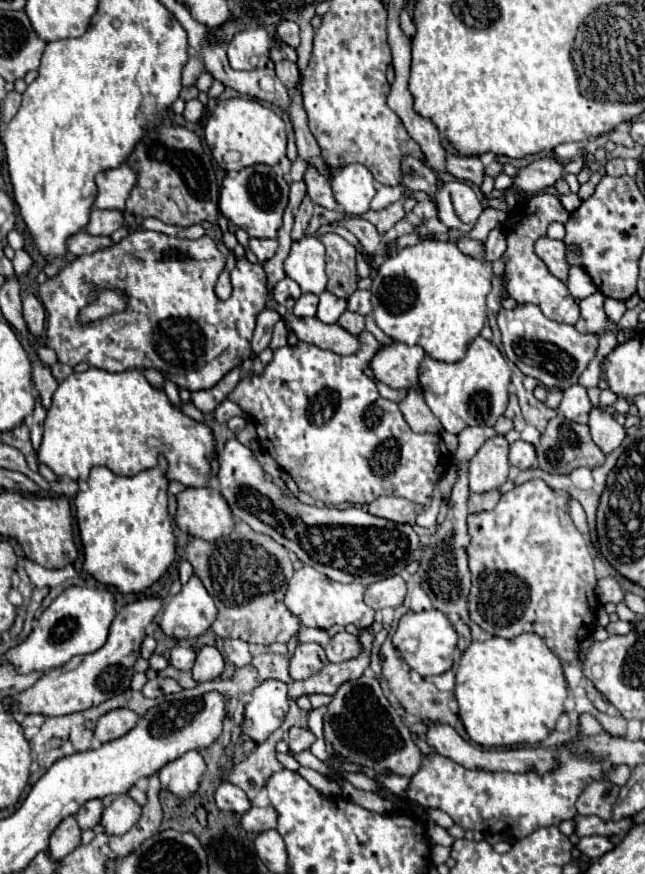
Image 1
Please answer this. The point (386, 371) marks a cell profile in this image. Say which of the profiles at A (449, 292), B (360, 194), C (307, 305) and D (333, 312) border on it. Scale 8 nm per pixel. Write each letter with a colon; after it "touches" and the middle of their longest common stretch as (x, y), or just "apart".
A: touches (412, 345)
B: apart
C: apart
D: apart

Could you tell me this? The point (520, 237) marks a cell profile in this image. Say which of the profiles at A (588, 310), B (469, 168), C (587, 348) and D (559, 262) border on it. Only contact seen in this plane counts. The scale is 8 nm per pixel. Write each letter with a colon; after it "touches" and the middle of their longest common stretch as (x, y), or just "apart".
A: touches (579, 314)
B: apart
C: touches (544, 314)
D: touches (544, 261)

